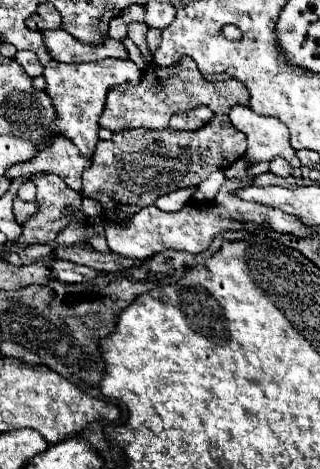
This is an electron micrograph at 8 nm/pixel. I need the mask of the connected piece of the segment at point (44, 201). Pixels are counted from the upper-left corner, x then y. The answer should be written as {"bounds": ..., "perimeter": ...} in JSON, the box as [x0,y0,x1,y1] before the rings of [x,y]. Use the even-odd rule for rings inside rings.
{"bounds":[16,174,84,244],"perimeter":[[[34,174],[32,182],[38,188],[36,200],[42,212],[38,212],[38,216],[30,218],[22,226],[22,236],[16,244],[54,244],[58,232],[64,230],[72,220],[84,222],[84,216],[78,212],[82,198],[78,192],[66,188],[66,184],[62,184],[62,178],[54,174]],[[66,206],[72,206],[76,210],[72,218],[62,216],[62,210]]]}

